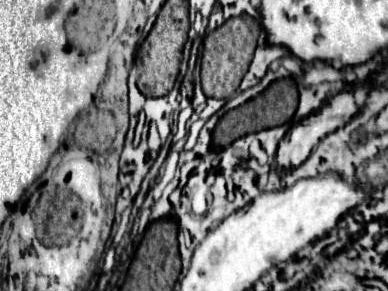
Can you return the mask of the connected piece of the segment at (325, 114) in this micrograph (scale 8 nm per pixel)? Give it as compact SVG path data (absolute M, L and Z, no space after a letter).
M340 92L336 96L332 96L328 100L328 104L318 112L318 114L310 114L306 116L304 120L292 124L292 128L286 132L286 136L280 140L278 144L278 152L276 152L276 166L286 172L286 170L292 170L292 168L298 168L312 152L312 148L318 144L320 138L324 138L328 132L334 132L336 128L344 126L352 116L358 114L358 108L354 104L354 98L352 98L352 92Z

